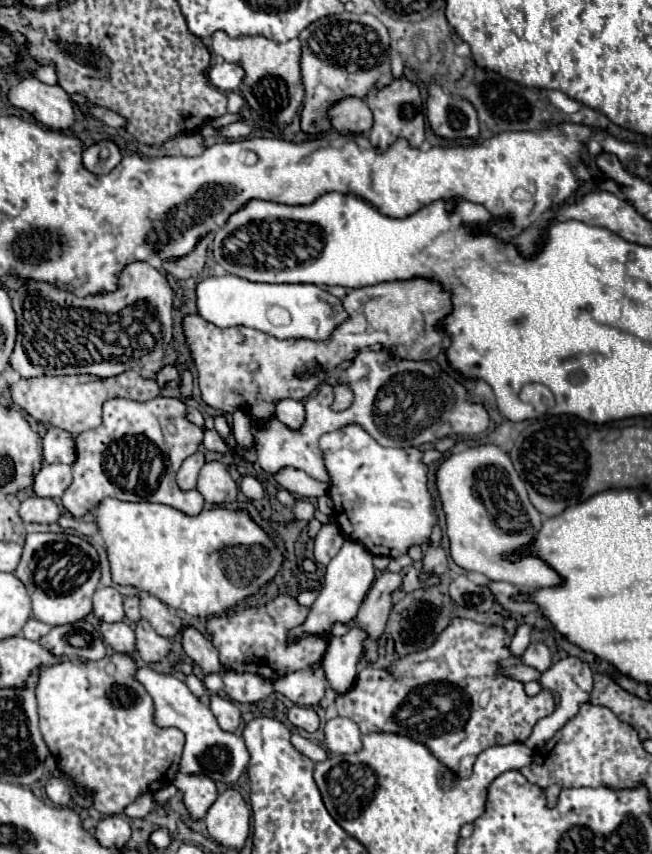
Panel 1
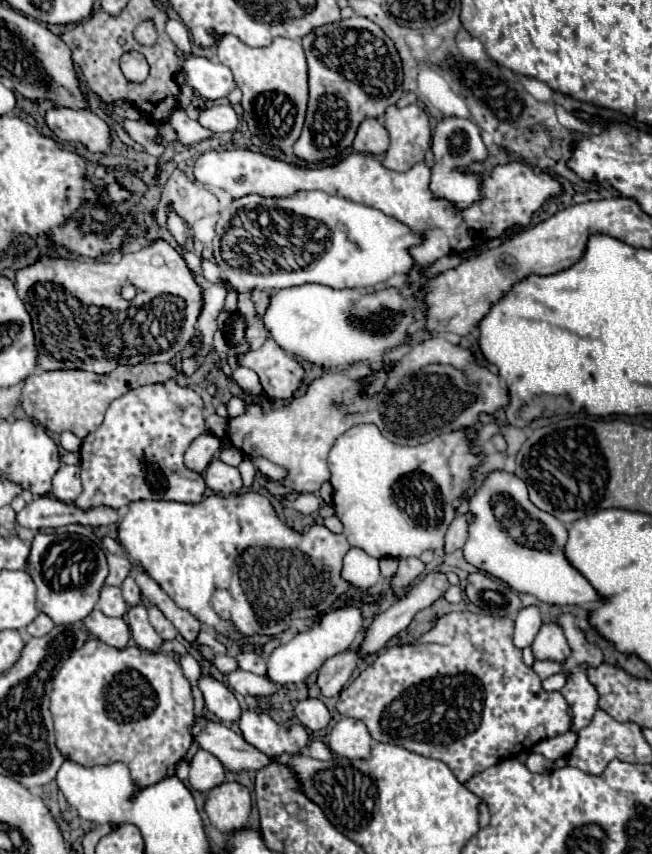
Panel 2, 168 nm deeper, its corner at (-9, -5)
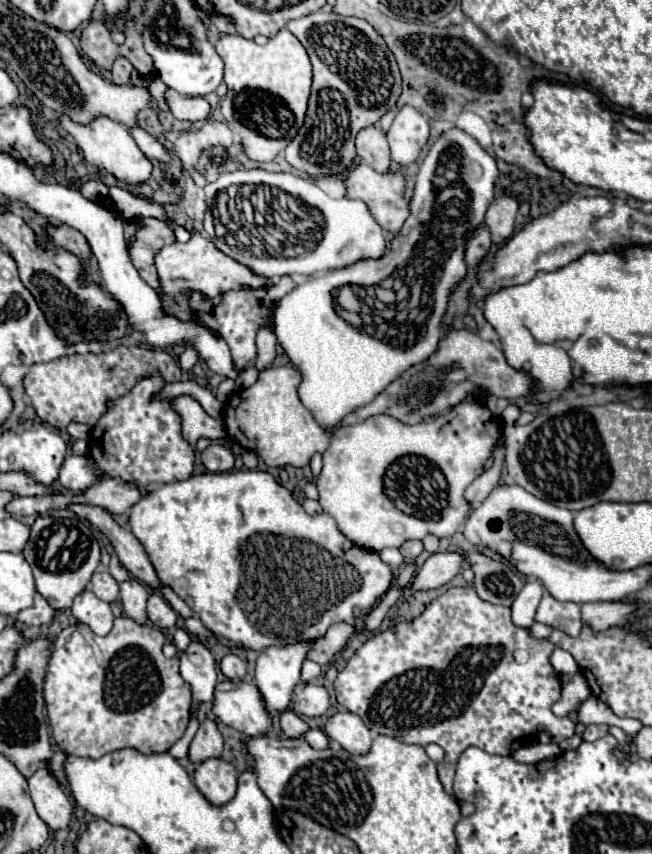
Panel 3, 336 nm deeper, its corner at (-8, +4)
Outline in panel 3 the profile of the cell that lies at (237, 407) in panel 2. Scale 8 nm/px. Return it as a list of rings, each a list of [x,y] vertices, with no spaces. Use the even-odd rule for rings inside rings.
[[[251,365],[251,367],[247,367],[247,369],[243,369],[239,375],[237,375],[237,385],[243,389],[243,387],[251,387],[253,383],[255,383],[255,379],[257,379],[257,369]]]

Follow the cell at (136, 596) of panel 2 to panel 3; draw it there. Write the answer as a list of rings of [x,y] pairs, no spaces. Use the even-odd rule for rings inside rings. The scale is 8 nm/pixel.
[[[111,551],[111,563],[109,563],[109,573],[115,577],[115,581],[123,581],[123,579],[129,579],[129,571],[119,563],[117,555]]]

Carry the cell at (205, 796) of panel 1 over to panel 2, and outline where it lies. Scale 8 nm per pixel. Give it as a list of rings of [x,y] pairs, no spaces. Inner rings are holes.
[[[198,750],[196,756],[190,760],[188,782],[200,794],[208,794],[212,788],[216,788],[224,782],[224,774],[226,774],[226,770],[220,764],[220,760],[216,760],[216,756],[212,756],[210,752]]]

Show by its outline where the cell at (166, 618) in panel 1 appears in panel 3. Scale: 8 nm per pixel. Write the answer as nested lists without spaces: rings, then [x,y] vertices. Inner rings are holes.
[[[151,593],[151,597],[147,599],[147,617],[159,629],[175,627],[175,619],[177,619],[175,611],[161,593]]]

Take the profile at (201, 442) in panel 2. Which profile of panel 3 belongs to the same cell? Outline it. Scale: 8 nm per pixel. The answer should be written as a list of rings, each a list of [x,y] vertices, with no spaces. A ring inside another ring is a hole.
[[[191,395],[175,397],[171,401],[171,407],[181,417],[181,431],[183,431],[183,439],[187,439],[187,443],[195,445],[197,439],[201,439],[201,437],[221,439],[227,435],[225,423],[209,417],[203,411],[203,407],[199,405],[199,401],[195,401]]]

